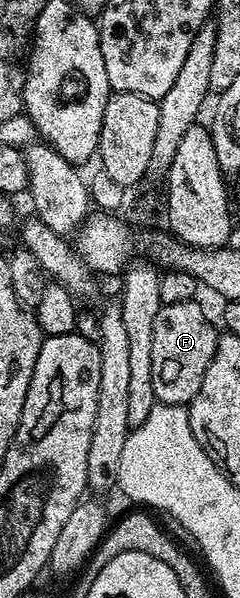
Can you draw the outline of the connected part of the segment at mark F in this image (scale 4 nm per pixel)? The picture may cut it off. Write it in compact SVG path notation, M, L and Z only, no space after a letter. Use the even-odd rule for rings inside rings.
M193 300L182 304L163 304L154 319L154 349L150 364L157 402L187 406L202 388L202 376L206 376L206 368L210 368L210 360L214 360L218 330L212 327L211 320L204 315L198 303Z

